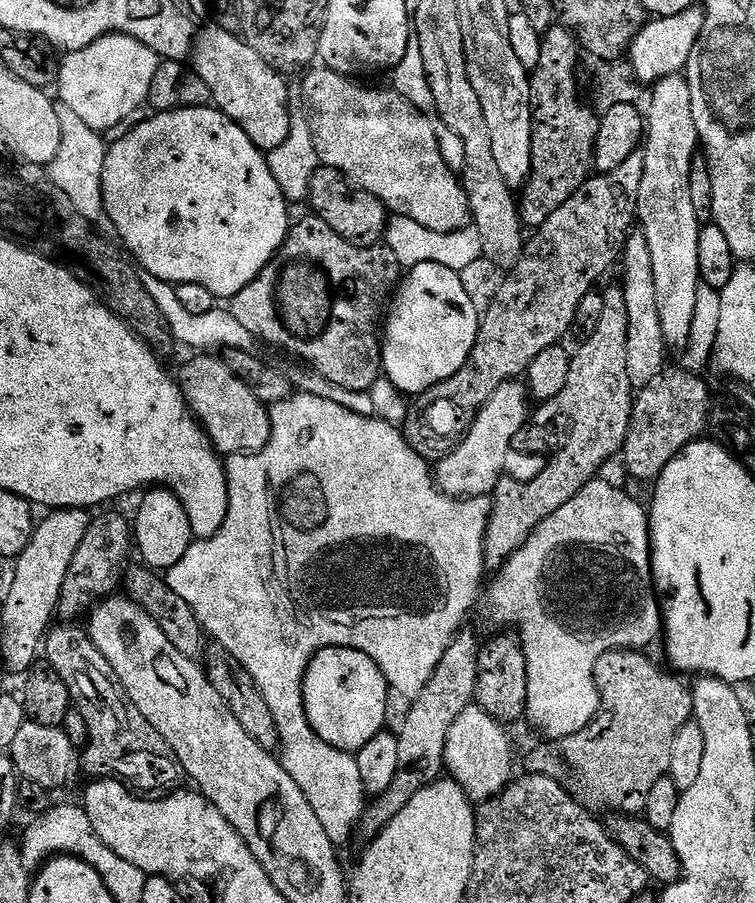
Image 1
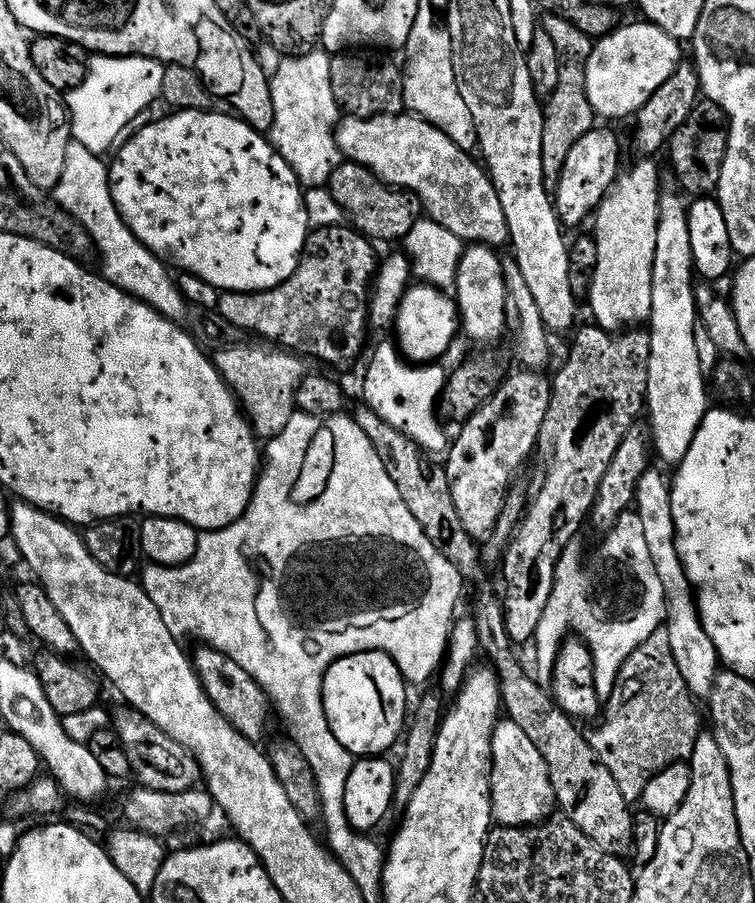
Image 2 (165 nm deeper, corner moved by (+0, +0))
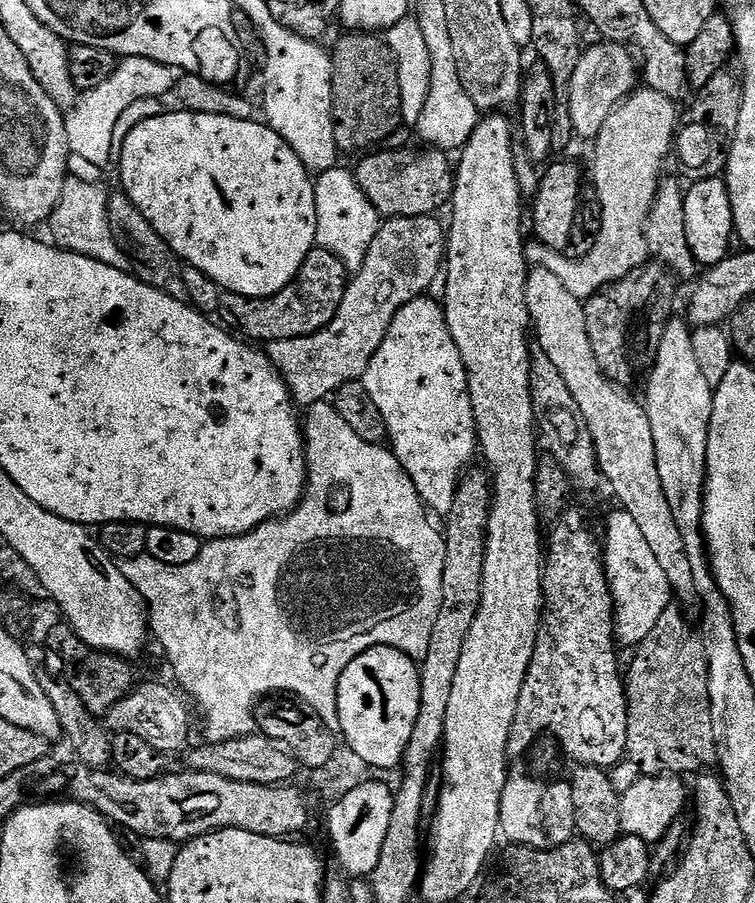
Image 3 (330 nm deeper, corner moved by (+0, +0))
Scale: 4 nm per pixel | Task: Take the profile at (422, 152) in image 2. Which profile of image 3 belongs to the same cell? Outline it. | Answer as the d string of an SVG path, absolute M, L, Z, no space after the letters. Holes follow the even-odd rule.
M640 86L627 100L612 109L610 118L602 122L602 130L594 138L596 161L592 164L592 180L596 183L594 196L602 218L602 230L598 234L598 242L594 242L594 250L573 258L546 246L541 240L530 238L524 245L524 257L529 267L550 270L550 274L555 274L574 298L583 302L649 263L648 220L656 191L666 172L664 159L674 148L678 131L676 108L669 96Z

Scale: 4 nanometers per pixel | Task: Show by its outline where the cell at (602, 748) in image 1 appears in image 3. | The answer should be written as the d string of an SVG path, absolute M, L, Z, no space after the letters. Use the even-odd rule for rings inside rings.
M673 602L658 618L658 626L635 649L636 657L626 668L626 695L628 697L628 751L627 759L633 760L646 776L665 774L699 773L717 763L714 742L714 722L710 720L710 686L706 646L699 631L684 621L685 609Z

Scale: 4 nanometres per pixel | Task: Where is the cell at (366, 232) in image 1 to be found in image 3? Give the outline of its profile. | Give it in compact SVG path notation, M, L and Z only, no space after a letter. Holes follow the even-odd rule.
M431 146L423 149L425 152L415 152L412 148L400 148L397 152L384 152L373 150L363 157L364 160L357 168L354 175L362 194L370 198L374 210L380 212L384 218L418 218L419 216L436 216L439 208L449 207L452 191L456 185L453 161L448 161L447 151Z

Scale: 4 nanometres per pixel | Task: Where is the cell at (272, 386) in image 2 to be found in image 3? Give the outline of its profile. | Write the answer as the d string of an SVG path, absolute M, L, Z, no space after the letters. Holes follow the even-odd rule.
M419 216L418 218L388 218L383 221L378 230L378 234L374 238L374 242L370 242L370 250L364 255L364 264L349 279L348 289L344 295L342 306L338 310L338 314L327 324L322 330L318 330L312 336L299 336L298 338L286 338L285 340L273 340L267 345L266 355L272 359L272 365L280 372L280 377L286 382L288 392L292 396L293 401L297 405L311 406L317 404L319 400L328 400L342 386L346 386L346 382L354 382L355 380L363 381L364 371L370 366L370 358L374 358L374 354L378 350L378 346L382 346L382 342L386 338L386 334L390 330L390 326L394 322L394 318L398 314L398 310L402 310L402 306L406 306L410 302L421 299L431 289L434 278L438 278L438 274L446 264L446 228L445 225L439 224L436 216Z

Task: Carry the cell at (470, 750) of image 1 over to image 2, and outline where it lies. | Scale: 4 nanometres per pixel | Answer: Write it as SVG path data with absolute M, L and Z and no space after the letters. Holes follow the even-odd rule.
M509 718L501 719L494 730L494 738L492 739L492 819L497 825L506 828L531 828L533 824L543 824L545 820L553 815L553 810L557 807L554 786L551 784L550 770L547 769L546 759L542 758L537 746L531 742L529 735L525 733Z

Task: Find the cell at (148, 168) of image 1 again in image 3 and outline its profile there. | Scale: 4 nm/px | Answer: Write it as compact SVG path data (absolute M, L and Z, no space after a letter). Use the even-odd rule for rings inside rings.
M187 110L180 112L161 111L159 116L146 119L141 125L135 126L126 137L125 145L122 146L122 156L118 163L120 169L120 184L124 195L142 210L142 214L158 230L158 234L174 250L174 254L179 256L184 264L194 266L202 270L217 284L220 289L226 292L233 292L239 296L249 296L251 300L263 300L265 296L278 294L287 284L292 283L292 279L300 273L300 267L304 265L304 260L312 253L312 249L317 247L316 243L316 207L314 206L314 183L313 173L308 171L305 161L290 150L290 146L273 128L269 128L267 123L259 122L255 119L239 120L238 118L226 118L218 114L198 114Z

